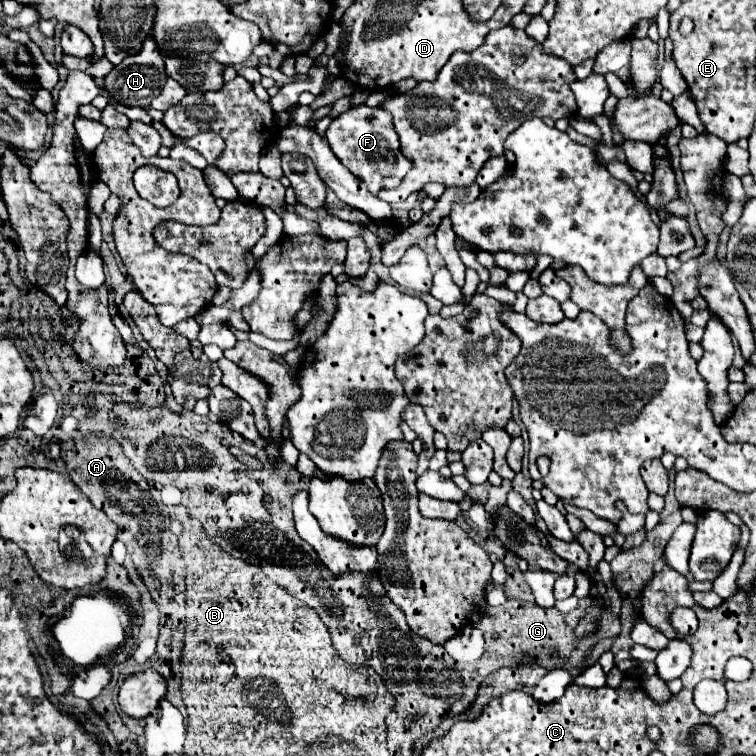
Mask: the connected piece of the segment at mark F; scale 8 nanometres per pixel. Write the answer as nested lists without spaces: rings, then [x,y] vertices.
[[[366,104],[352,108],[330,122],[326,130],[326,140],[338,160],[358,176],[372,194],[378,194],[382,188],[396,188],[406,172],[412,168],[412,162],[406,160],[400,152],[398,134],[394,132],[390,112],[382,108],[370,108]]]

